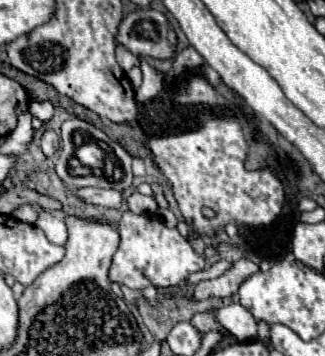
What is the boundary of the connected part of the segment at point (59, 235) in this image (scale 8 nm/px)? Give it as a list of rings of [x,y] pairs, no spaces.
[[[36,209],[38,211],[38,219],[36,219],[36,225],[46,233],[46,237],[56,243],[56,245],[62,245],[62,241],[66,241],[66,223],[62,223],[60,217],[56,217],[54,213],[50,211],[42,211],[42,209]]]

